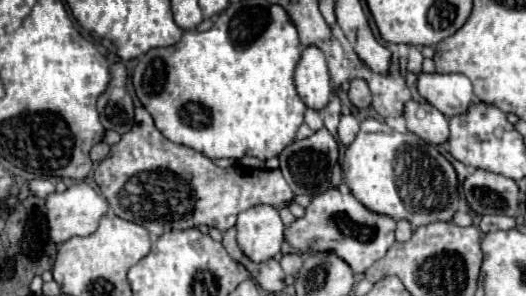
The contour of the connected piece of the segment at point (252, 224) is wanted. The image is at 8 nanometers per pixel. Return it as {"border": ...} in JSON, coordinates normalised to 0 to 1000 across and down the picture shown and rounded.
{"border":[[[487,693],[460,713],[449,747],[452,828],[483,882],[517,875],[540,821],[540,760],[517,693]]]}

